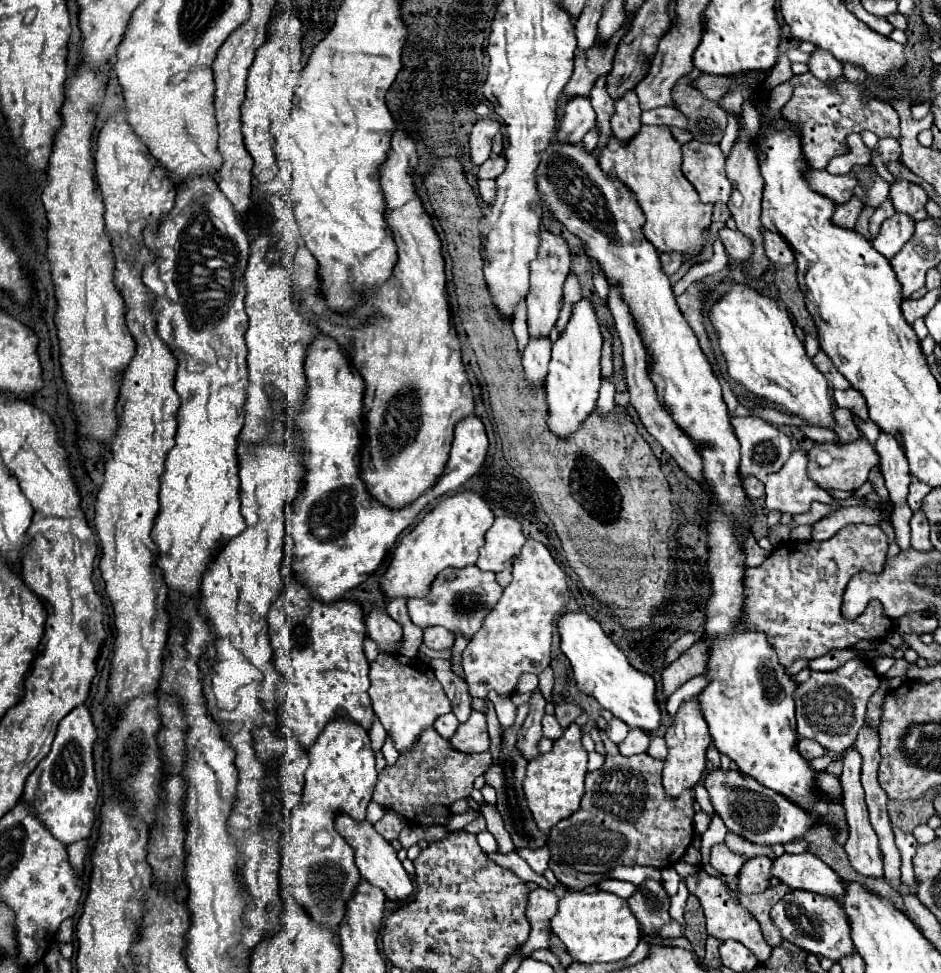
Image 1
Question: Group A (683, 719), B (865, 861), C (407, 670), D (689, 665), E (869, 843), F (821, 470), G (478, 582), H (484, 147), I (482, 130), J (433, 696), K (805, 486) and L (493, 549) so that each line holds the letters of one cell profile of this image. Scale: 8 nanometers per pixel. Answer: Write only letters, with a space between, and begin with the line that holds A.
A
B E
C J
D
F
G
H I
K
L

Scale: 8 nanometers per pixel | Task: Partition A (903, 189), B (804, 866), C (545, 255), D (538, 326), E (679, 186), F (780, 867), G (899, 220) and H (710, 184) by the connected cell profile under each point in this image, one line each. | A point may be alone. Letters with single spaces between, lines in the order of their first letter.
A
B F
C D
E
G
H

